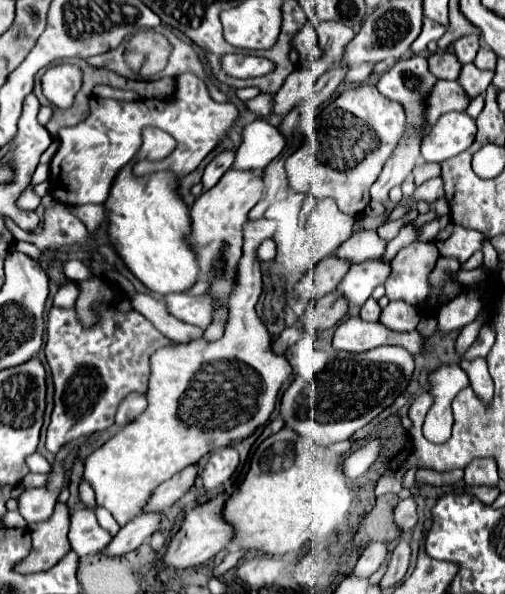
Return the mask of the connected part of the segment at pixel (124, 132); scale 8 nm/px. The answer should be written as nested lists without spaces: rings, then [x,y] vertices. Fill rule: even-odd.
[[[182,73],[176,77],[176,89],[172,99],[138,99],[138,101],[116,101],[116,99],[102,99],[102,97],[92,97],[90,99],[90,115],[82,123],[74,127],[64,127],[58,131],[58,141],[60,147],[56,155],[50,161],[50,193],[52,197],[62,203],[62,205],[88,205],[88,203],[104,203],[110,195],[112,183],[116,175],[122,171],[122,167],[134,157],[134,153],[140,149],[140,137],[144,127],[160,127],[166,133],[170,133],[176,141],[178,147],[172,155],[168,155],[162,161],[150,163],[150,161],[140,161],[134,165],[134,175],[136,177],[146,177],[150,173],[158,171],[172,171],[176,177],[184,177],[198,169],[198,165],[204,161],[208,153],[212,153],[224,139],[230,137],[230,131],[234,129],[236,119],[240,117],[240,111],[234,103],[218,103],[212,101],[208,87],[204,87],[204,81],[196,77],[194,73]]]

